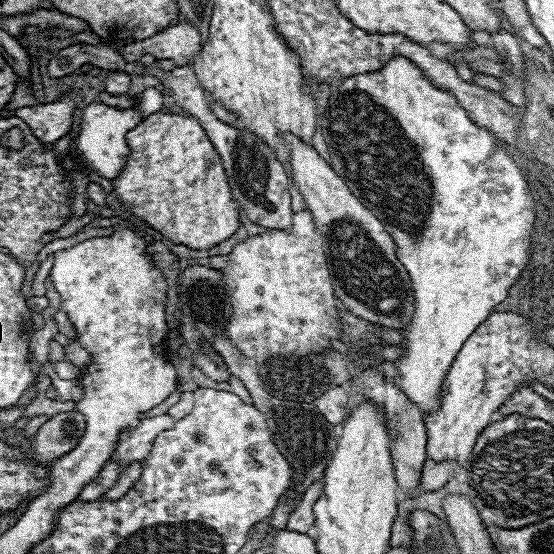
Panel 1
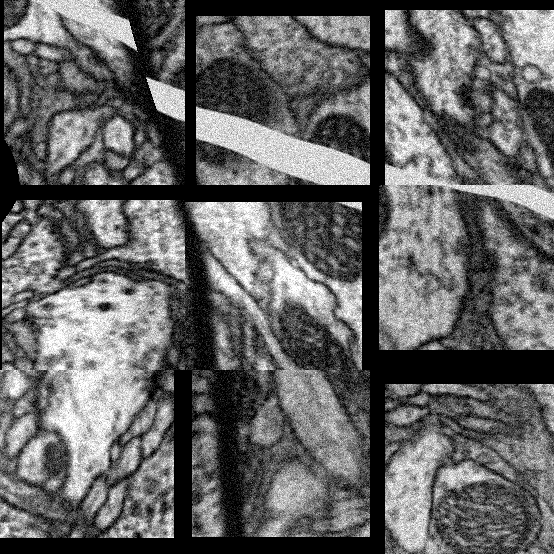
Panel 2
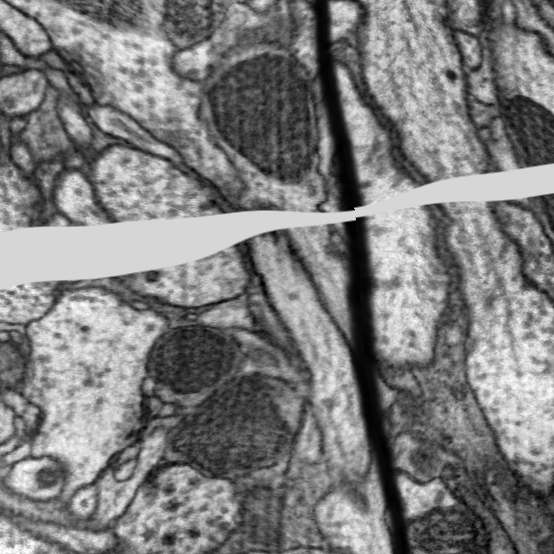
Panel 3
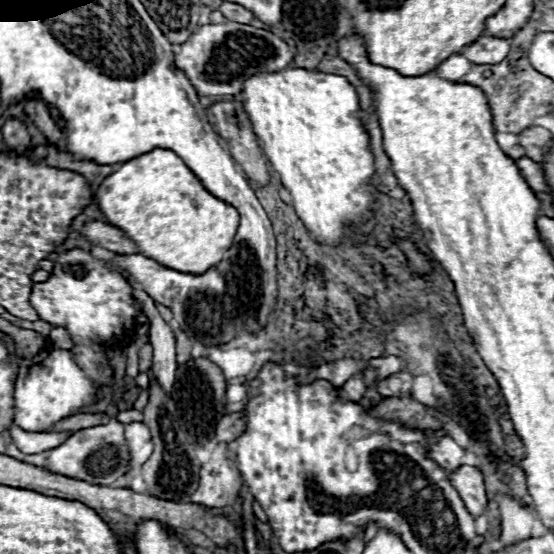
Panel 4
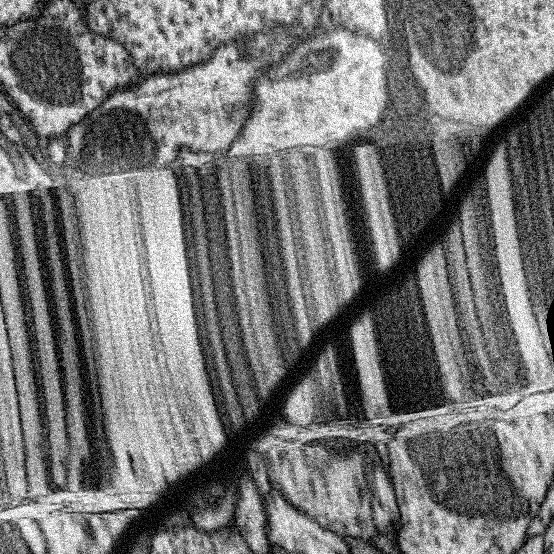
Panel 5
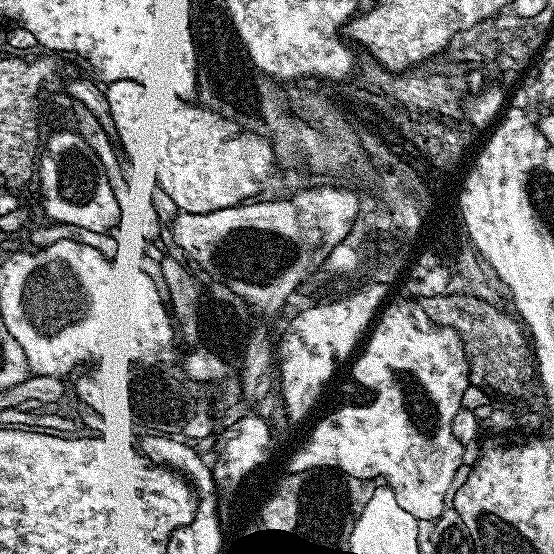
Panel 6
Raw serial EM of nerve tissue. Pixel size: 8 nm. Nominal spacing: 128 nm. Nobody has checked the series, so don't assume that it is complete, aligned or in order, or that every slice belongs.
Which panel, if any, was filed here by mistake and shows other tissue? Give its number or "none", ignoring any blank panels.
5

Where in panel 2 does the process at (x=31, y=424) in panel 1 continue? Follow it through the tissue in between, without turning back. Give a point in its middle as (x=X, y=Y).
(x=15, y=439)

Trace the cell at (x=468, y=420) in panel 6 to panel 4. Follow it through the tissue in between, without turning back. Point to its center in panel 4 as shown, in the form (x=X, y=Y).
(x=446, y=452)

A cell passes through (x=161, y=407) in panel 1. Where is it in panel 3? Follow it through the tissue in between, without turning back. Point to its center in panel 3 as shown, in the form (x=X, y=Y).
(x=129, y=455)

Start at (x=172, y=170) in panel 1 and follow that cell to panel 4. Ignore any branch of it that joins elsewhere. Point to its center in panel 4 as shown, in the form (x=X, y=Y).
(x=178, y=220)

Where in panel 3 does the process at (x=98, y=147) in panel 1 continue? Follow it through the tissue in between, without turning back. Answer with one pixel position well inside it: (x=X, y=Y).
(x=75, y=200)

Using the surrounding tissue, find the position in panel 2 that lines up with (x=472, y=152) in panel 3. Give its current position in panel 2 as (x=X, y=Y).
(x=489, y=142)

